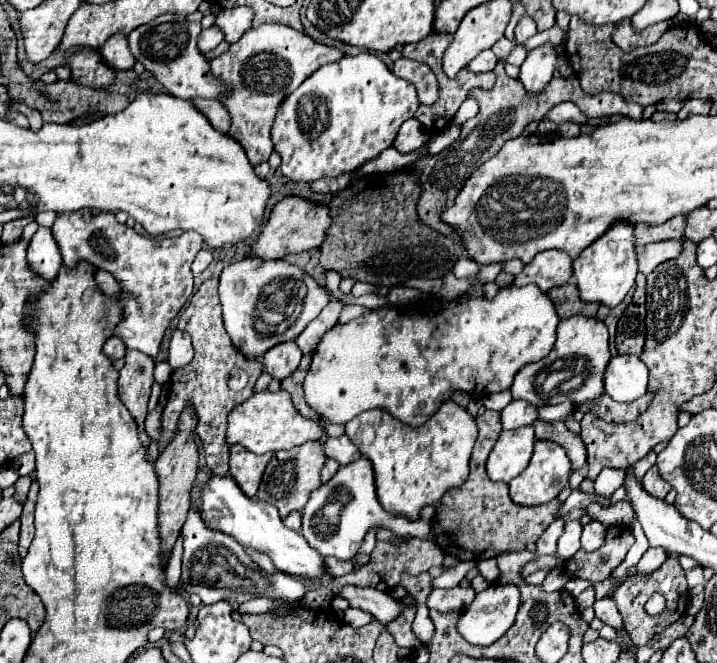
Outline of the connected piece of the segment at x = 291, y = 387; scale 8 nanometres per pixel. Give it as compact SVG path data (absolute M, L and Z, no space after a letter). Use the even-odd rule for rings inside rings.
M304 353L302 363L298 365L298 369L290 375L290 379L282 381L282 389L290 393L292 403L294 403L294 407L298 409L298 413L300 413L302 417L312 419L312 421L318 421L318 415L316 415L308 405L306 405L306 401L304 401L304 391L302 391L302 383L304 383L304 377L306 377L306 373L308 373L310 361L312 361L312 355Z

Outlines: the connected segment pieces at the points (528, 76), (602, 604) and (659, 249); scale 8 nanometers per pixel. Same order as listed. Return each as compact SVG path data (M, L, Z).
M542 45L538 49L534 49L532 53L528 53L526 61L522 63L520 69L520 81L526 89L526 93L530 95L538 95L544 93L546 85L552 79L552 73L556 69L564 70L567 65L567 78L574 74L572 65L569 62L558 62L559 57L556 57L552 45Z
M610 591L604 599L598 599L593 605L595 617L599 618L605 625L610 625L612 629L616 631L622 631L624 629L624 621L622 621L622 615L612 599L612 593Z
M660 241L660 243L650 243L642 245L636 249L638 257L638 271L648 275L652 269L656 269L662 261L674 259L682 251L680 241Z

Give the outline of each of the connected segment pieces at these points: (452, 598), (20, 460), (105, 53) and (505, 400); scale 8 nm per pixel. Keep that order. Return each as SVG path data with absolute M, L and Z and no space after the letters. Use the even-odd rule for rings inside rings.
M454 587L454 589L434 589L434 593L430 593L426 605L428 609L436 609L436 611L452 611L452 609L466 609L472 601L474 601L474 589L468 587Z
M26 453L22 457L16 457L12 461L12 469L18 473L18 475L30 475L34 471L34 453Z
M116 33L112 35L100 49L102 57L106 59L106 63L112 67L112 69L132 69L132 65L136 63L134 55L130 53L130 47L128 47L128 39L124 33Z
M500 391L500 393L494 393L494 395L486 395L484 397L484 407L494 409L494 411L502 411L510 401L512 401L510 391Z

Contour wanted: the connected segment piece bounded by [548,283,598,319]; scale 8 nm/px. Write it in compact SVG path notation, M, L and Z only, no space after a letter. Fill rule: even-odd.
M568 283L558 289L550 289L548 297L552 299L560 319L568 319L574 315L594 317L598 311L598 305L582 305L582 301L578 301L578 287L574 283Z

